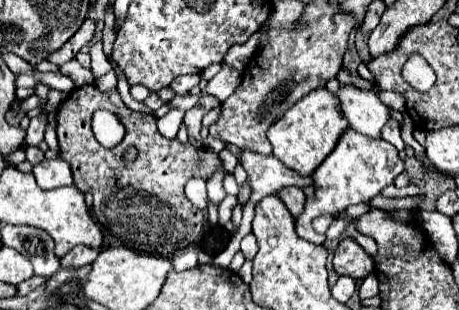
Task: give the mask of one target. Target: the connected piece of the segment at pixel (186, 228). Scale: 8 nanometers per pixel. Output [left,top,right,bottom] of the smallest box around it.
[59,85,221,257]

